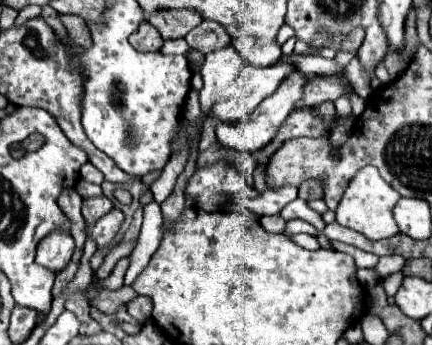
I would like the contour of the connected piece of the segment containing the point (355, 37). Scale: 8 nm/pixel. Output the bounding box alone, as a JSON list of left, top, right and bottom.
[342,27,364,51]

